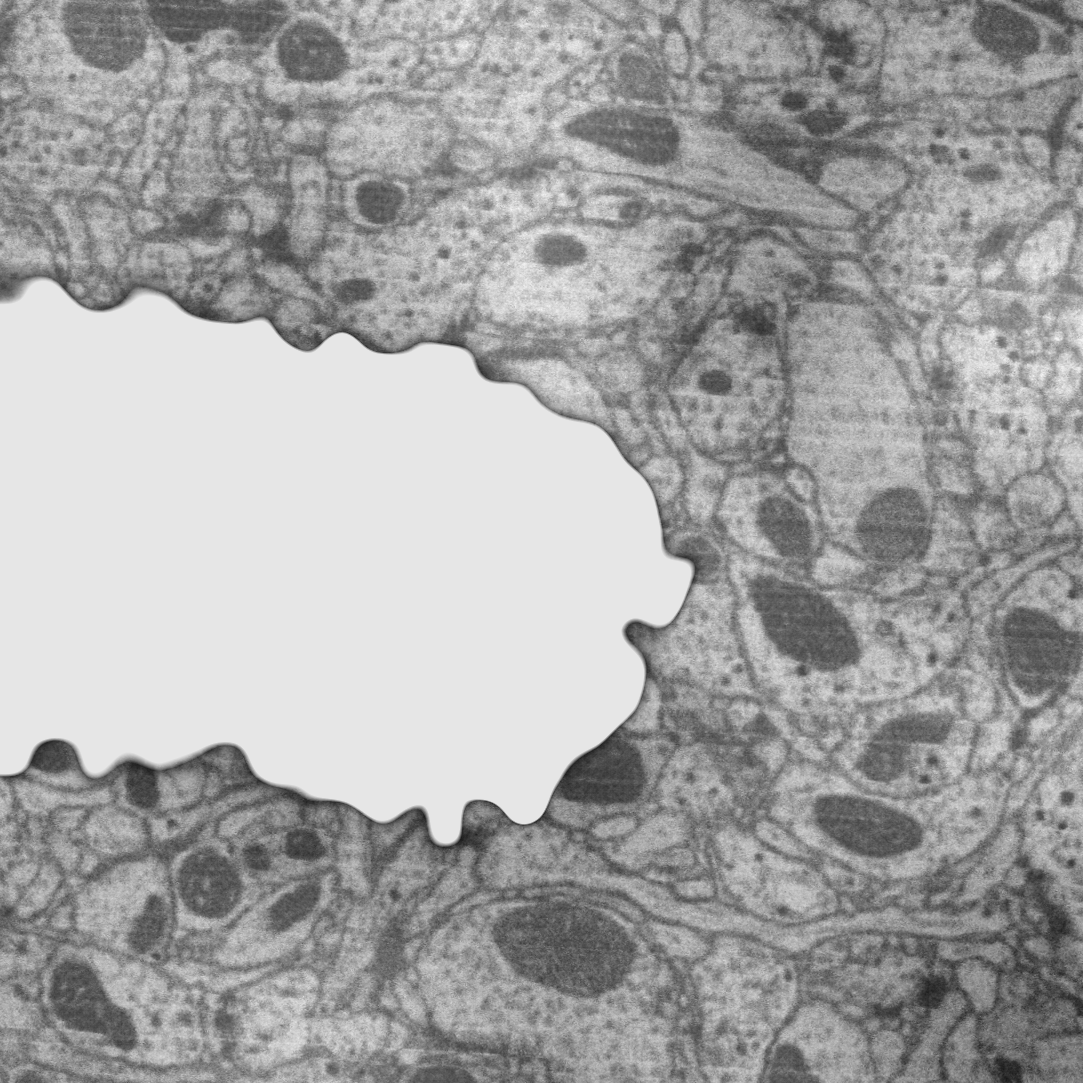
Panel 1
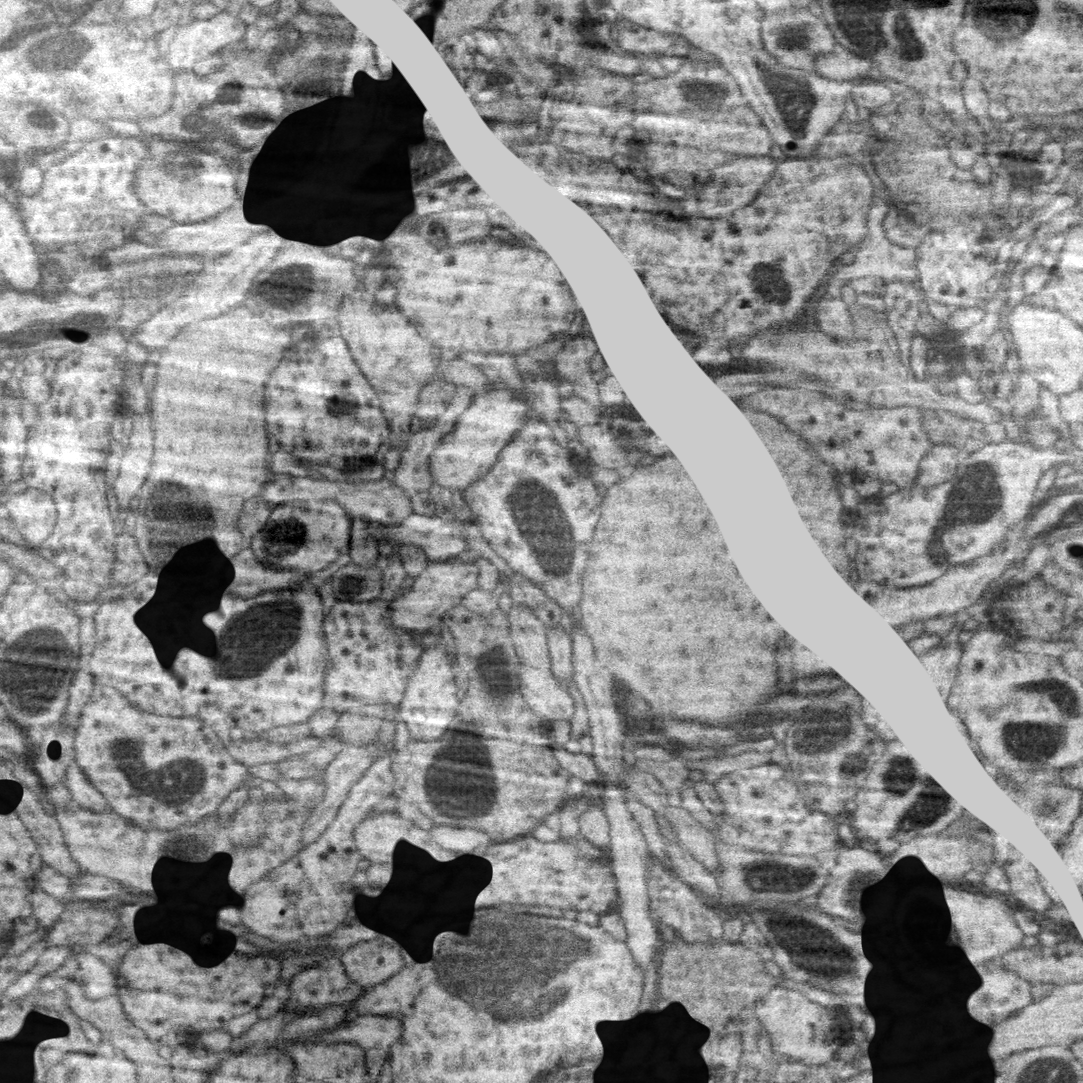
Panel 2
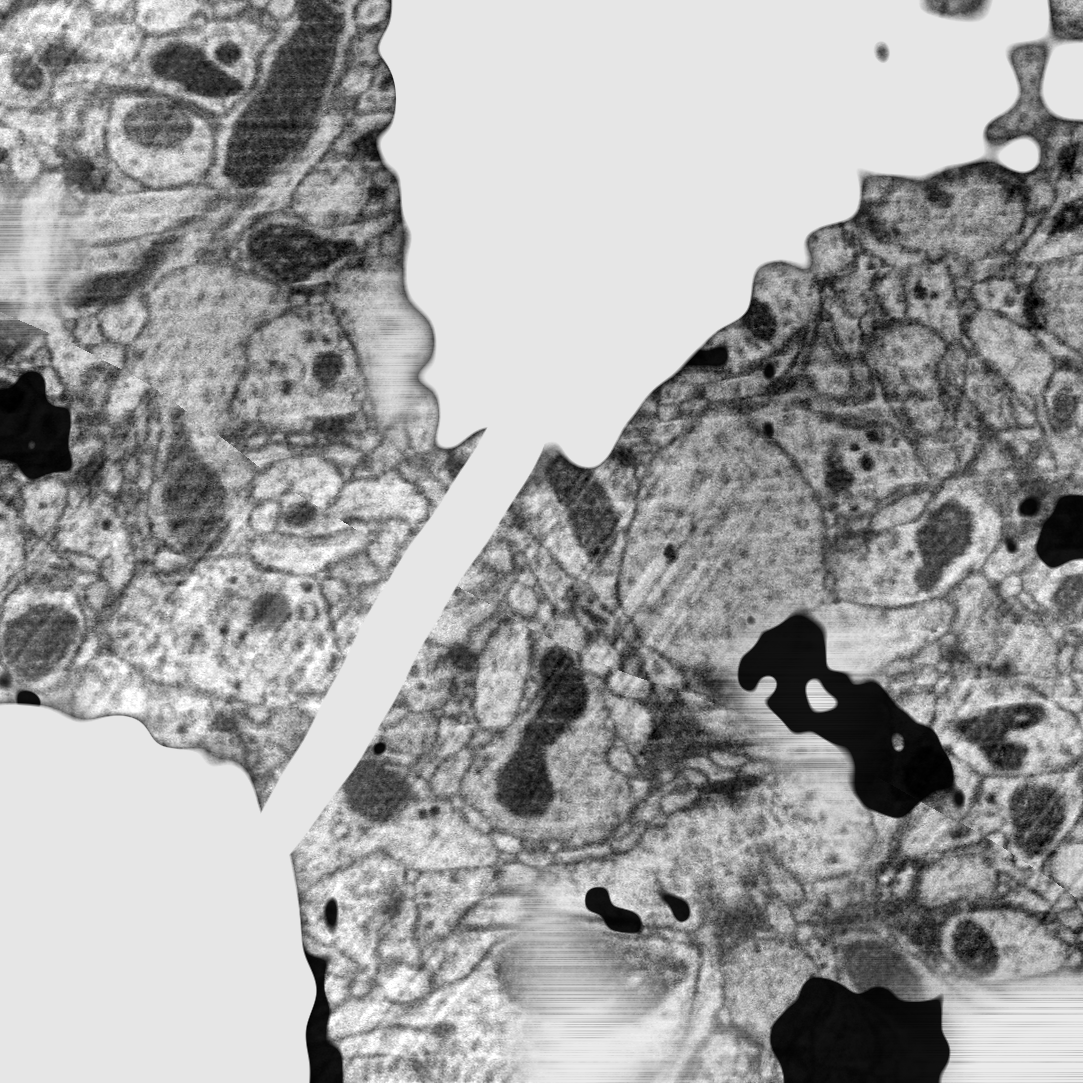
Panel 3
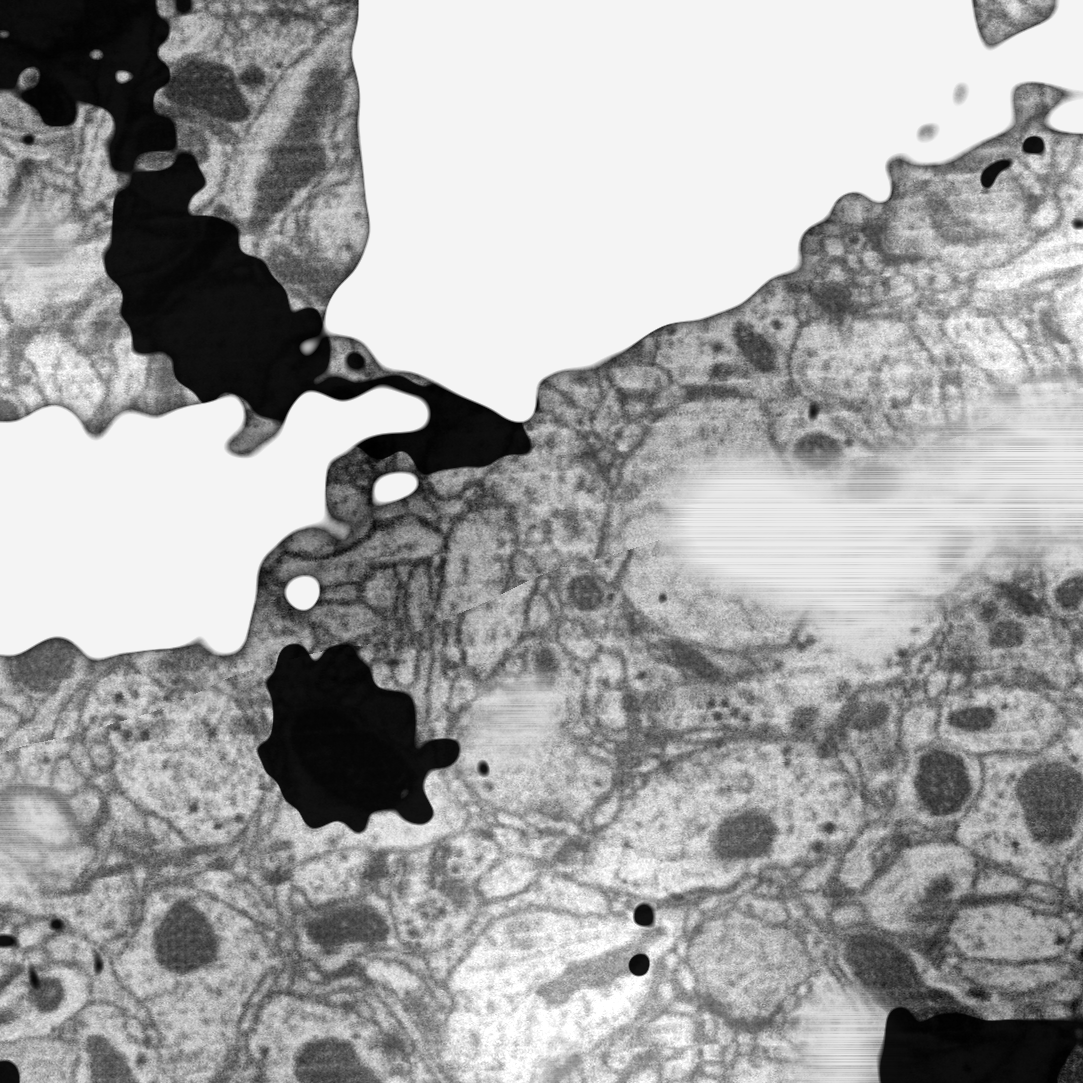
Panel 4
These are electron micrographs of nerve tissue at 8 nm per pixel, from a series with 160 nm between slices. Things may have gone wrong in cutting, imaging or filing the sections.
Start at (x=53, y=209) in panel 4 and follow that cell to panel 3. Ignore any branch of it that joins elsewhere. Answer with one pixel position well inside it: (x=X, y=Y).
(x=24, y=163)

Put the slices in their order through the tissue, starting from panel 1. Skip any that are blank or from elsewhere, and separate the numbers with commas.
1, 2, 3, 4

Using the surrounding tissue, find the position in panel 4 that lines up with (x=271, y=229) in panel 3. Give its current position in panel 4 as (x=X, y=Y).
(x=288, y=253)

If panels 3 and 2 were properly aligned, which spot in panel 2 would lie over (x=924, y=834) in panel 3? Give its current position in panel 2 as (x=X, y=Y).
(x=874, y=827)

